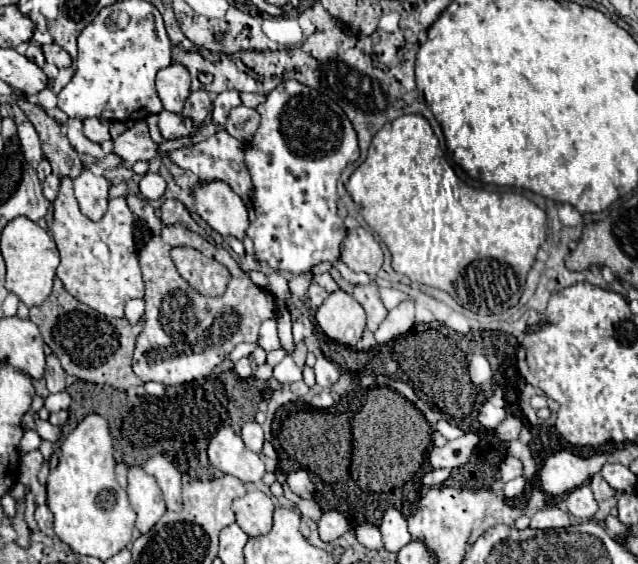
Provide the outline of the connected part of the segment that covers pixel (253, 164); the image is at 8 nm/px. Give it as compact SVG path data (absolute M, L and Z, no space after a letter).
M297 80L281 82L271 94L267 94L267 100L257 106L257 112L261 114L261 126L244 150L245 164L253 178L257 214L257 220L251 222L247 228L247 236L255 244L257 260L267 262L273 270L285 270L293 274L305 274L313 266L329 260L339 268L347 282L367 284L367 274L355 274L339 260L341 242L345 238L345 224L343 218L339 218L337 214L337 180L343 168L359 158L357 134L353 130L351 120L345 116L341 106L329 96Z

